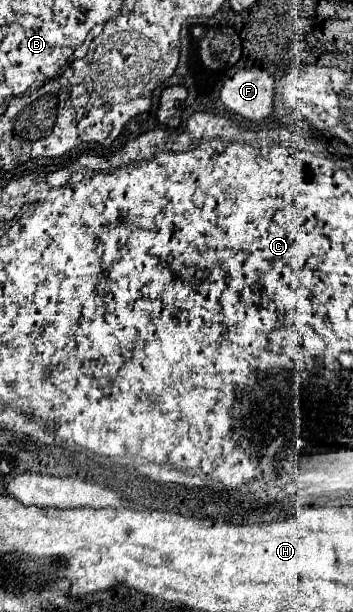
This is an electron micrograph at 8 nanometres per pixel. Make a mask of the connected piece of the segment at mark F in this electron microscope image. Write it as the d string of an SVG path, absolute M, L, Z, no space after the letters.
M236 70L222 86L224 106L248 120L262 120L272 112L274 78L264 70Z

